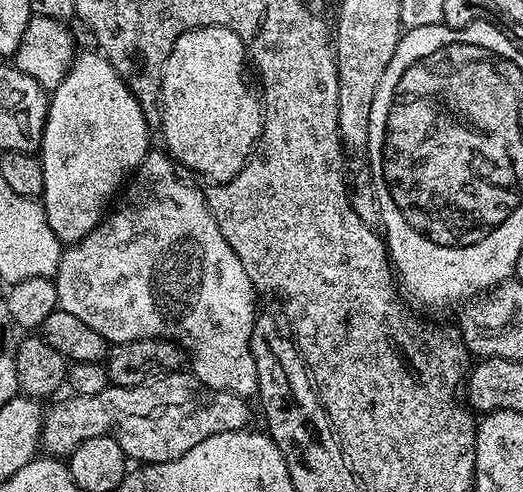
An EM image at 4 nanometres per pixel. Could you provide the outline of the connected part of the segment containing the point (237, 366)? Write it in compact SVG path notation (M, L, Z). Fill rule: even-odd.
M151 150L146 153L141 166L121 189L116 203L103 216L102 221L83 240L77 240L63 251L58 275L53 277L59 309L72 314L75 318L80 318L80 322L85 322L92 330L96 330L96 334L103 336L111 345L136 342L137 340L173 340L188 353L188 364L191 364L189 367L192 369L192 374L197 380L204 382L204 386L212 386L212 390L224 390L228 394L237 396L257 397L256 362L252 358L252 346L250 345L252 326L256 315L254 287L248 278L248 273L244 271L244 266L240 266L240 258L236 258L236 250L232 250L232 246L228 246L228 242L224 242L224 234L220 234L220 226L216 222L216 218L212 218L210 207L206 205L203 189L200 190L193 188L190 184L185 184L178 177L177 171L179 172L179 169L176 167L175 161L167 156L165 151Z

